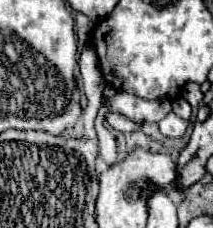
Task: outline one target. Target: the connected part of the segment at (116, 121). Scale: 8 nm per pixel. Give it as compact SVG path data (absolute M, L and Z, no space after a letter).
M109 111L109 113L105 115L105 121L107 121L109 127L115 129L115 131L135 131L135 129L139 127L135 121L131 121L131 119L127 119L125 115L115 113L115 111Z

